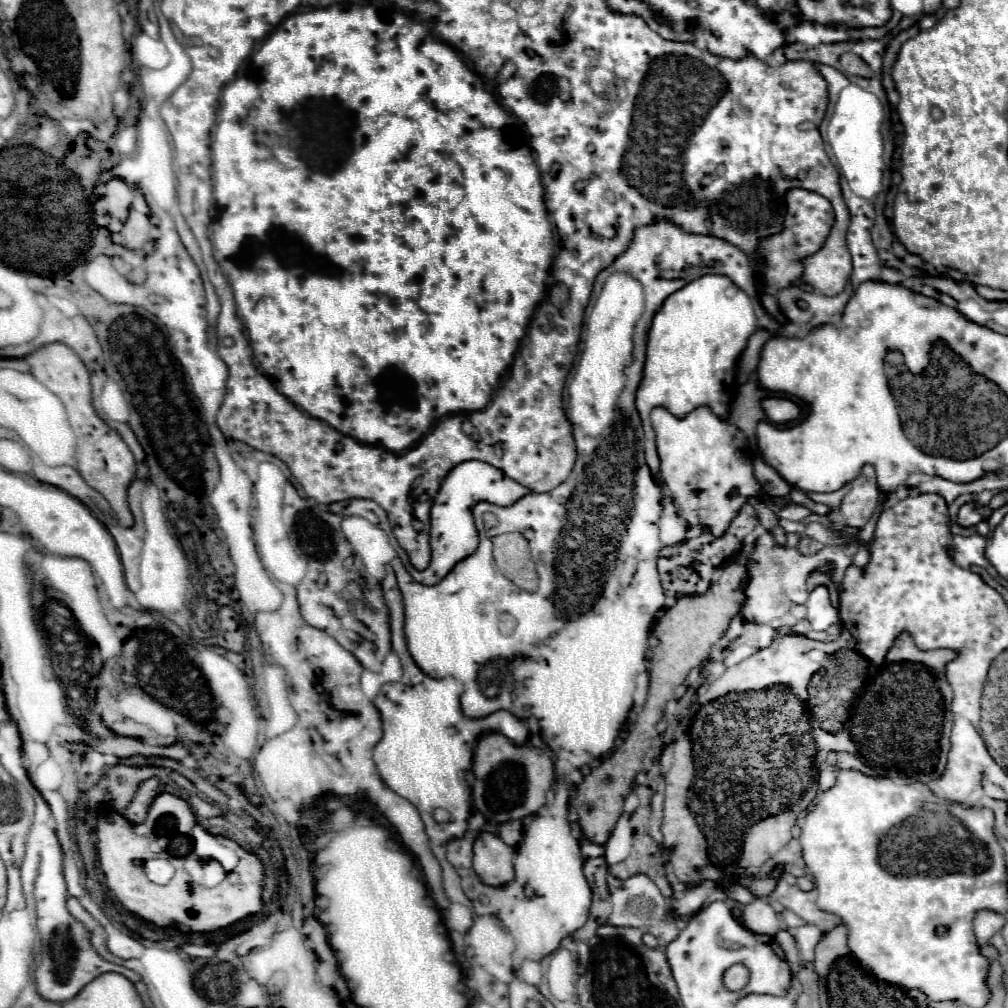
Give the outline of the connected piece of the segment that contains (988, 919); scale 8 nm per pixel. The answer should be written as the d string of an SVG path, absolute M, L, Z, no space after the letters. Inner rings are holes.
M990 909L976 911L974 931L976 931L976 937L978 937L978 943L980 943L980 945L988 943L990 937L992 937L994 933L998 933L1002 927L1004 927L1004 915L1000 915L1000 913L996 913L996 911L990 911Z

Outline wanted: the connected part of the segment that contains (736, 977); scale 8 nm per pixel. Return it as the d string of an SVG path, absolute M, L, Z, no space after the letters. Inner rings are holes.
M732 965L726 973L724 973L724 987L732 989L732 991L740 991L744 989L744 985L748 983L748 969L744 965Z

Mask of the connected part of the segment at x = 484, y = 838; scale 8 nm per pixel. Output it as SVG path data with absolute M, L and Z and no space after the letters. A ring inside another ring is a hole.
M480 833L474 843L474 871L486 885L506 885L514 877L514 849L500 837Z

